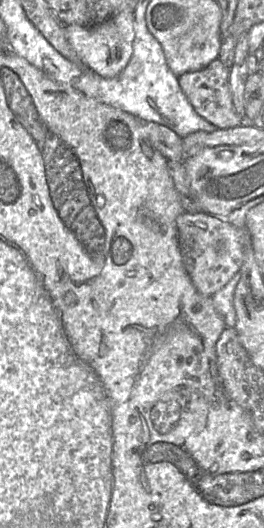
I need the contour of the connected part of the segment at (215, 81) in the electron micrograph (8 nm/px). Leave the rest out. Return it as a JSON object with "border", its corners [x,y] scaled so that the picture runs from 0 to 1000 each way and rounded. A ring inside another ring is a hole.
{"border":[[[826,110],[765,133],[708,136],[674,146],[682,167],[742,214],[830,244],[898,241],[928,231],[928,222],[905,218],[886,205],[867,146],[871,129]]]}

